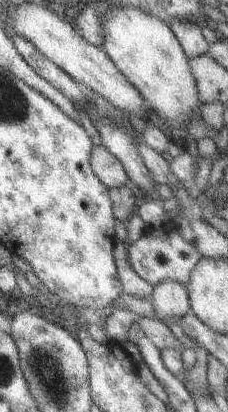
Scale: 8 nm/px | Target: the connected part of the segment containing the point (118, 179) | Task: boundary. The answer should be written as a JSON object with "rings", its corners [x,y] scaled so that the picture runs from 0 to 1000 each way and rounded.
{"rings":[[[452,352],[412,354],[395,403],[425,434],[478,459],[579,449],[539,398]]]}

